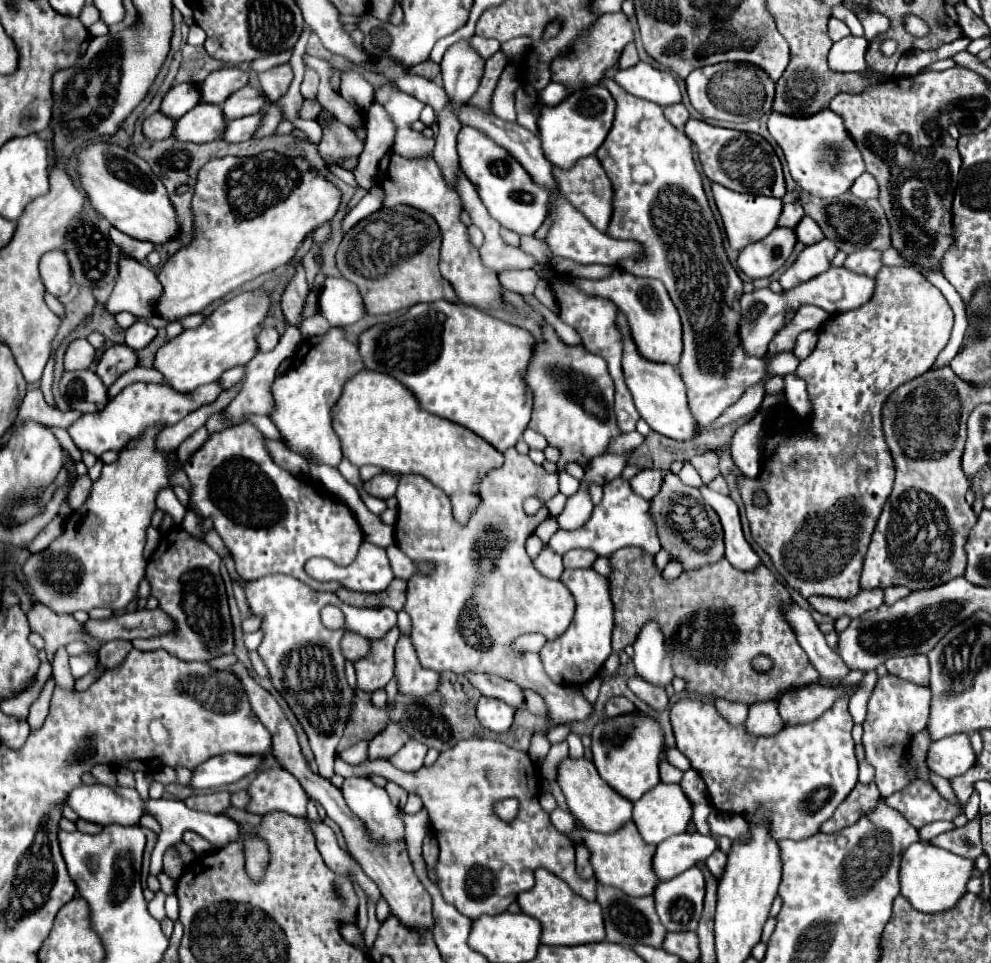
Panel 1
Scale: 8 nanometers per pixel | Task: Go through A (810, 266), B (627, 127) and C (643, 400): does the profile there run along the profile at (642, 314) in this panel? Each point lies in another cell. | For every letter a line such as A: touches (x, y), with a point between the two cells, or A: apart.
A: apart
B: touches (670, 299)
C: touches (636, 344)

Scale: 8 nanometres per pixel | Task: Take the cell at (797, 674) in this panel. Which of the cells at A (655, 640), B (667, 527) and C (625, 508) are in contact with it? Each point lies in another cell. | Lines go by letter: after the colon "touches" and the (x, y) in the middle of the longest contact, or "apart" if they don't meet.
A: touches (663, 642)
B: touches (704, 565)
C: touches (643, 550)

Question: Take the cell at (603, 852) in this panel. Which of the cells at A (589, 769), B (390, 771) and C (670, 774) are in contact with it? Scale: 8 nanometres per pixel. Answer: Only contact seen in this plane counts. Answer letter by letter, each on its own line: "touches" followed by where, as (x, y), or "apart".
A: touches (602, 832)
B: touches (569, 839)
C: apart

